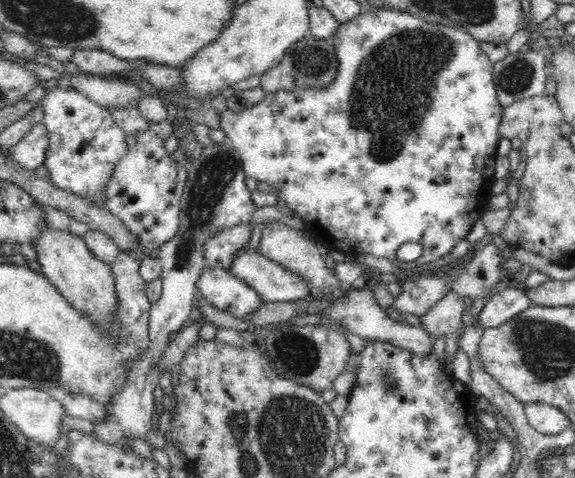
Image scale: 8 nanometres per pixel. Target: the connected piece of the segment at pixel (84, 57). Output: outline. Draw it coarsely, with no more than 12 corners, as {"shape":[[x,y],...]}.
{"shape":[[96,48],[76,50],[71,61],[82,74],[103,76],[138,69]]}

